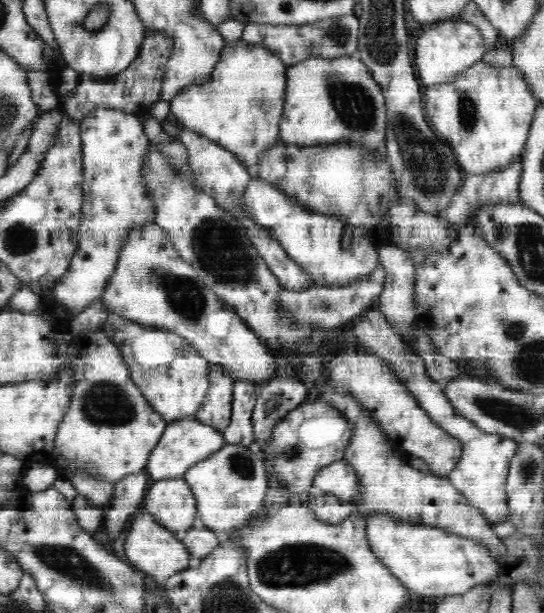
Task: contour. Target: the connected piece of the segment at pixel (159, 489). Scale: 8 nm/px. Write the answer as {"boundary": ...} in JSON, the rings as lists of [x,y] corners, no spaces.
{"boundary":[[[182,477],[154,481],[146,490],[142,512],[150,513],[158,523],[178,536],[198,524],[194,493]]]}

